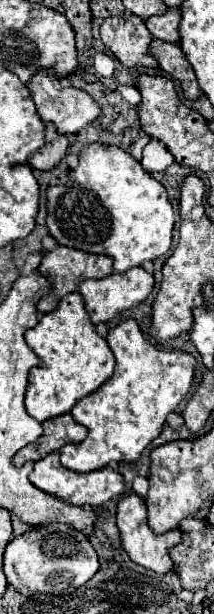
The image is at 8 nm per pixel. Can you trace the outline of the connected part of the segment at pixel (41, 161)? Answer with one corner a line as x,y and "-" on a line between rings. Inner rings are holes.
46,123
46,145
42,147
42,151
32,155
30,167
38,171
54,169
68,153
68,147
70,147
70,141
66,139
66,135
58,133
52,123

